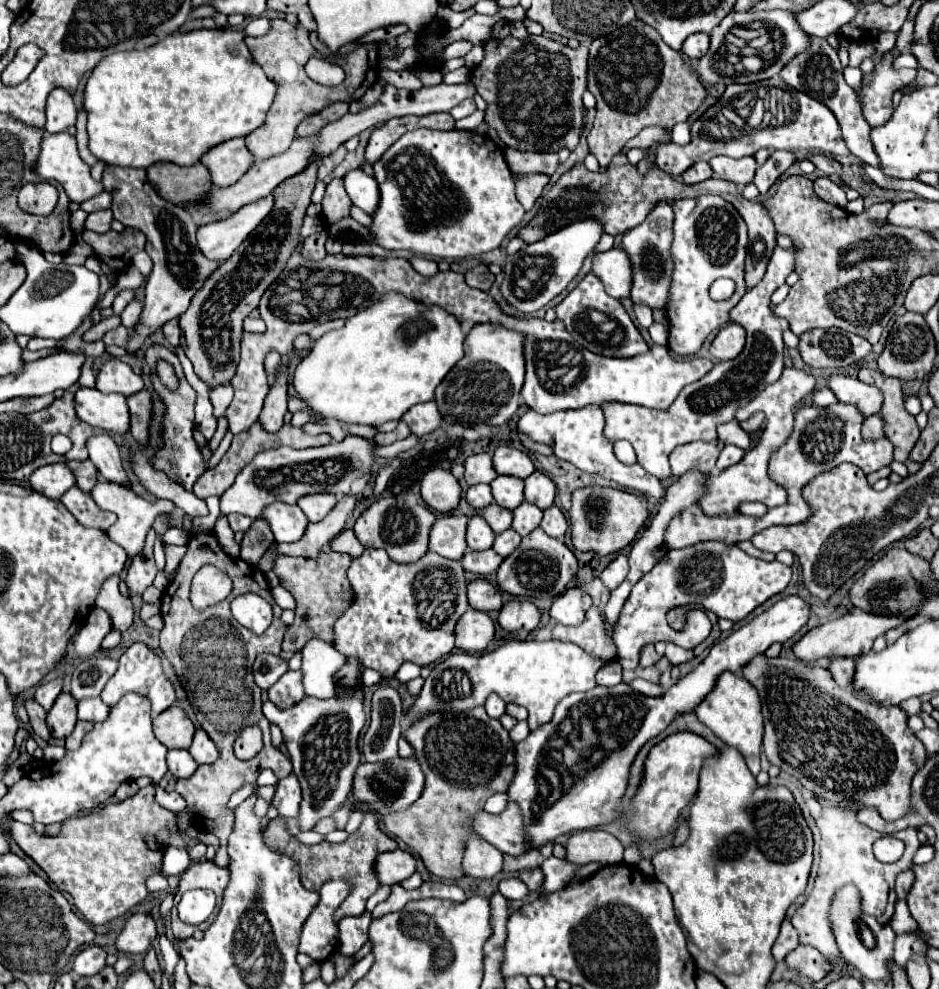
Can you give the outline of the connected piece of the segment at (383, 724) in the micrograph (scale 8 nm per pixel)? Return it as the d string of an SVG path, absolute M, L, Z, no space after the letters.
M381 685L373 693L373 711L371 711L371 725L363 739L363 757L369 763L381 763L397 757L397 741L401 737L401 699L399 693L389 687Z

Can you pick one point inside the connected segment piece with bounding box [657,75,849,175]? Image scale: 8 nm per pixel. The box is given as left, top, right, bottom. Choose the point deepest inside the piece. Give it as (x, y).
(768, 114)

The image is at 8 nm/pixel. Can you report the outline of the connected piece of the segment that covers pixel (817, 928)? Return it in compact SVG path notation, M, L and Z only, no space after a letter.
M825 805L823 807L823 815L821 819L817 821L817 827L821 831L821 861L819 861L819 871L817 871L817 879L815 879L815 885L813 885L813 891L811 895L807 897L807 901L795 911L795 915L791 917L791 923L793 927L799 931L799 939L803 945L813 945L817 947L827 959L835 961L835 971L843 971L847 969L847 965L843 963L843 957L833 941L833 931L829 929L829 921L827 921L827 915L829 915L829 905L831 905L831 899L835 895L835 891L847 883L853 883L857 885L857 889L861 891L861 905L863 905L863 913L865 915L871 915L875 917L879 923L889 923L891 915L893 915L893 909L895 909L895 901L897 901L897 895L895 891L891 889L891 881L895 881L895 877L901 873L901 871L907 871L911 869L911 859L915 855L915 851L921 847L919 839L917 839L917 829L903 829L903 831L897 831L893 833L893 837L897 839L903 839L905 843L905 853L901 857L901 861L897 863L879 863L873 855L873 843L883 837L883 833L879 831L873 831L861 823L857 823L855 819L857 811L851 809L851 807L839 807L839 805Z

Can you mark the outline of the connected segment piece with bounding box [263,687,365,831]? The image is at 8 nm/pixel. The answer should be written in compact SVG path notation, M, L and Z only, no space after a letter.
M335 687L335 697L331 699L321 701L315 697L305 697L289 709L277 709L271 701L263 703L263 715L271 723L277 723L283 733L285 747L293 761L293 773L297 775L303 789L299 813L301 831L313 829L319 819L329 817L341 809L351 793L353 777L357 765L361 763L357 739L365 725L361 695L363 689Z

